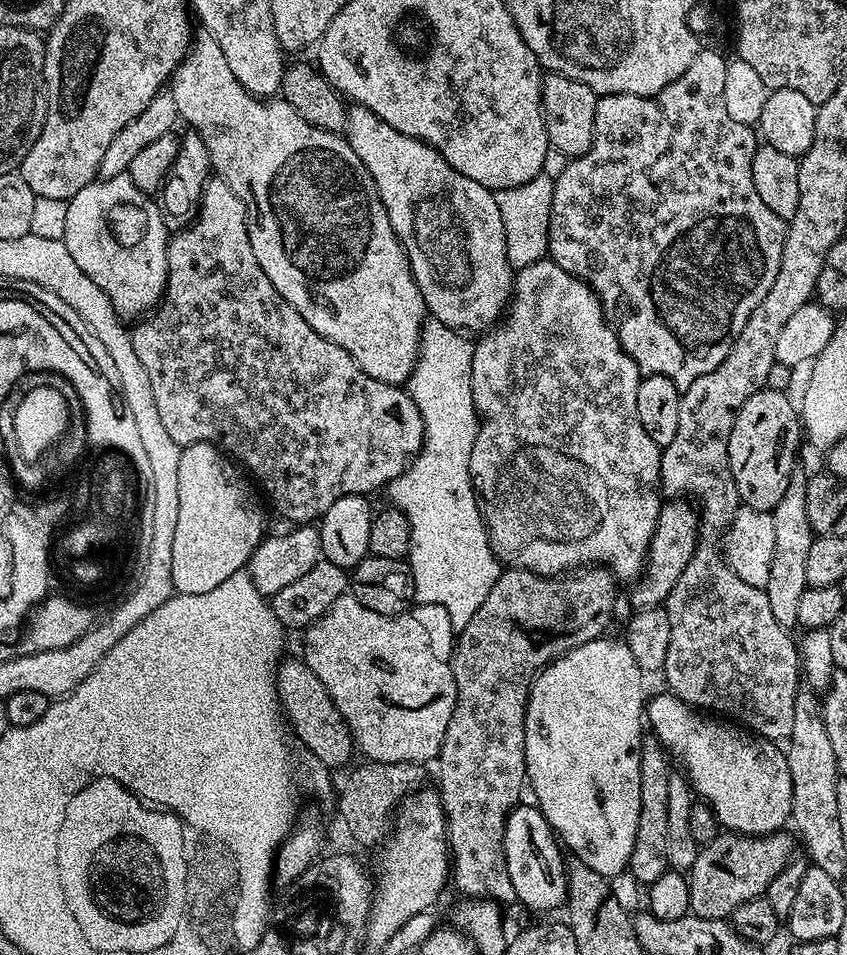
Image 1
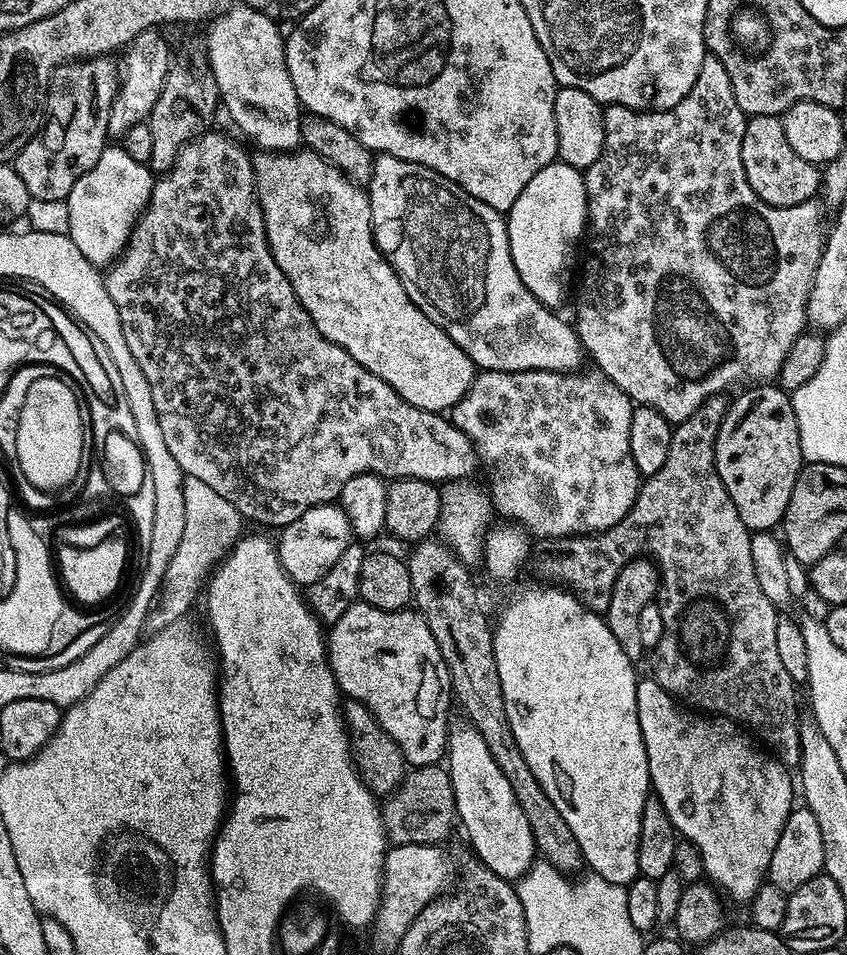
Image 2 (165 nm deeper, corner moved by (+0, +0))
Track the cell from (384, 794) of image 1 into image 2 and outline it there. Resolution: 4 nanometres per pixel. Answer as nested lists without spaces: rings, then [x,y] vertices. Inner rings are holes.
[[[428,764],[424,768],[413,767],[395,792],[383,801],[384,828],[388,831],[388,839],[393,845],[397,844],[434,844],[443,845],[444,839],[458,824],[456,803],[454,802],[454,786],[447,767],[440,764]]]

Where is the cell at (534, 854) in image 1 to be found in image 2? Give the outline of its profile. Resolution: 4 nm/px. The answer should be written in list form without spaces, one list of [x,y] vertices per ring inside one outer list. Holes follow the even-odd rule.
[[[471,724],[451,725],[446,767],[454,786],[458,824],[461,829],[464,827],[476,851],[475,859],[506,881],[515,882],[525,876],[538,856],[530,822],[526,822],[526,814],[522,814],[522,806],[518,806],[518,798],[514,798],[514,790],[510,790],[510,782],[506,782],[506,774],[502,774],[502,770],[498,770],[498,762],[490,758],[490,750],[482,734],[478,734]]]

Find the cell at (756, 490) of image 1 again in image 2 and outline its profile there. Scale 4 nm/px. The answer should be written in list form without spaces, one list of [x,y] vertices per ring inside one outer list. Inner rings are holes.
[[[772,384],[751,387],[736,400],[732,400],[719,427],[715,440],[715,466],[731,501],[738,509],[739,518],[751,532],[771,531],[783,521],[791,491],[804,465],[801,454],[801,436],[798,434],[797,416],[791,395]]]

